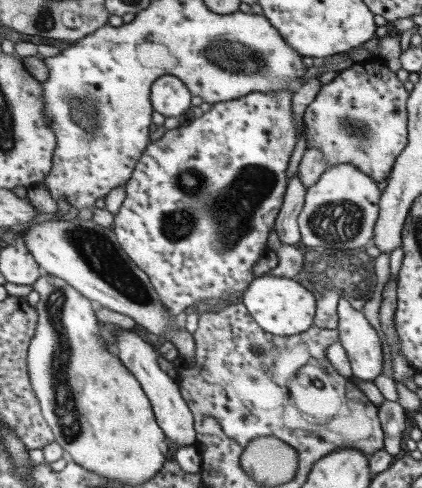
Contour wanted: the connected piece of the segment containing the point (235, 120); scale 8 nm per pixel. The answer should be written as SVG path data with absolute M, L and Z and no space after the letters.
M279 90L279 92L254 92L247 94L229 102L219 102L210 107L205 107L203 114L199 118L193 119L190 124L180 125L175 129L166 131L164 135L148 146L148 149L138 165L135 167L134 176L131 177L127 186L125 186L126 197L114 215L113 229L118 241L122 244L122 248L128 253L128 256L145 271L157 292L160 304L167 308L167 312L171 316L177 316L185 310L185 308L193 306L200 301L209 298L220 298L227 300L224 296L237 294L237 292L247 291L254 280L255 274L251 274L251 269L255 268L255 262L262 257L265 250L265 238L267 232L273 224L273 220L278 217L277 208L281 206L281 198L285 190L285 168L287 168L287 160L289 154L293 150L293 142L295 142L295 132L297 126L293 126L291 120L291 106L289 100L293 92L290 90Z

